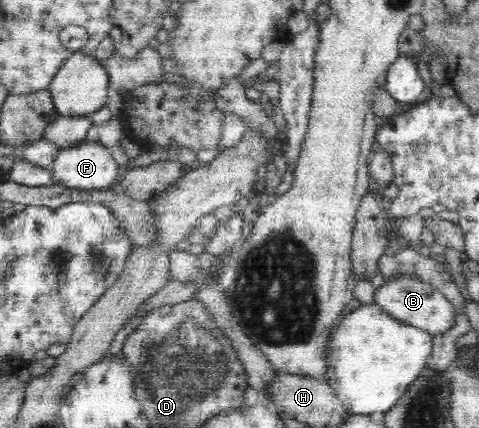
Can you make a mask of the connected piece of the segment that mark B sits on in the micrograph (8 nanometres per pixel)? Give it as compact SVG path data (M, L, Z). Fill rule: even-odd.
M403 274L391 277L377 288L372 303L378 305L391 317L407 325L424 329L433 335L446 332L454 324L453 319L456 315L454 305L447 301L447 298L438 289L435 289L434 285L429 285L415 276L404 276Z

